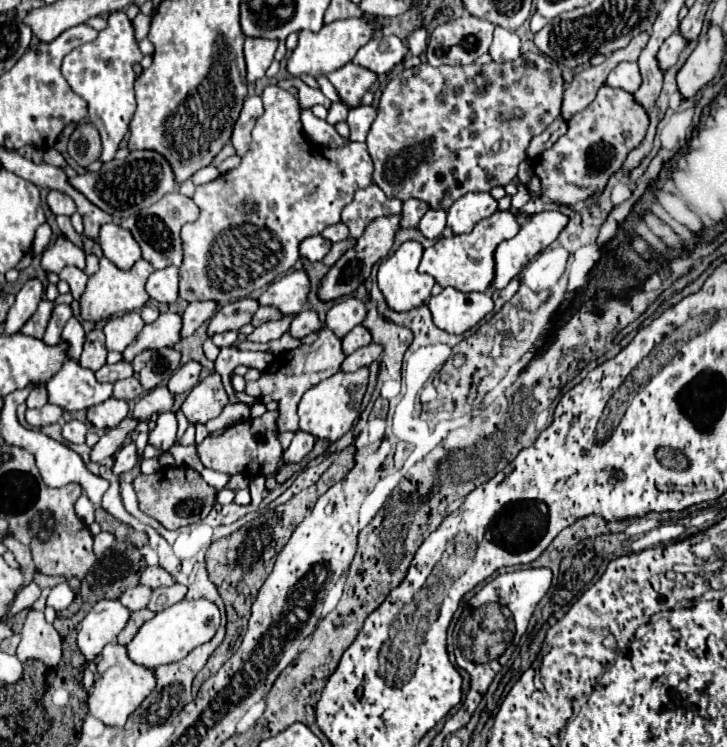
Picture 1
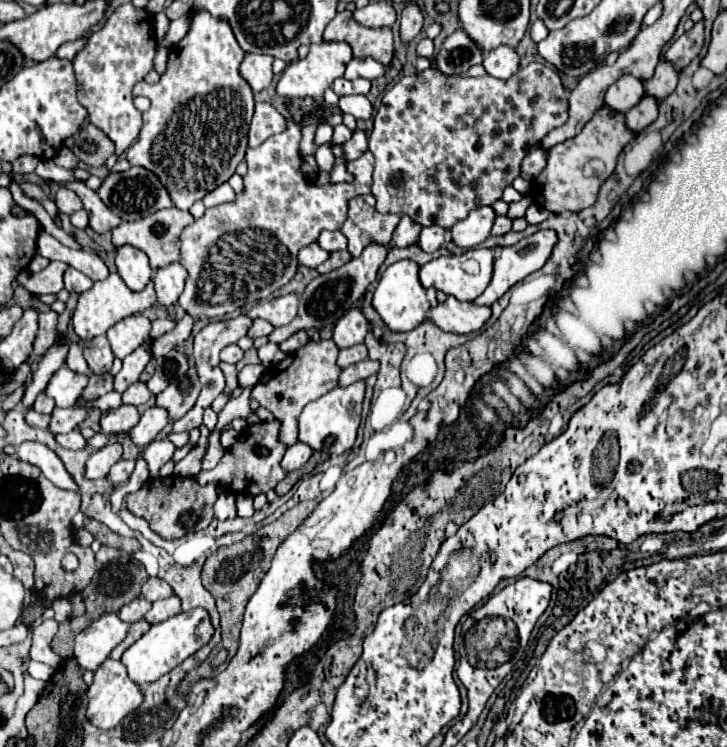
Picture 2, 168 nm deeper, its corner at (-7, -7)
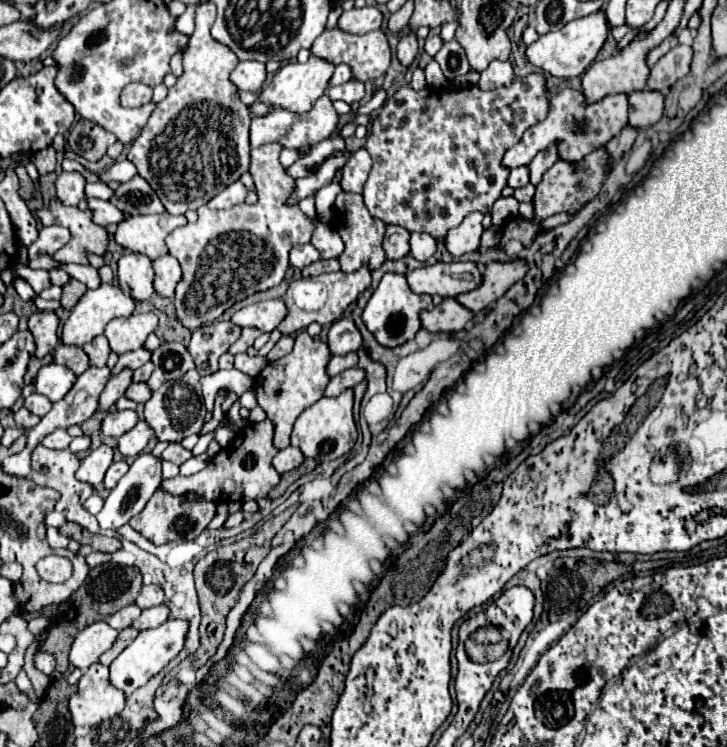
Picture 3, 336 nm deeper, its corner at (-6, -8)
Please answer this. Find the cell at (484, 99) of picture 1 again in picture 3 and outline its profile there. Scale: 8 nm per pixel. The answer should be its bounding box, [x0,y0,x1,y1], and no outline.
[362,72,550,240]

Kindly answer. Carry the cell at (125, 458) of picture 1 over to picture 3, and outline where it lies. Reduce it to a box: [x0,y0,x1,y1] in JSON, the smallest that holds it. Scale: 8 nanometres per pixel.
[104,460,128,490]

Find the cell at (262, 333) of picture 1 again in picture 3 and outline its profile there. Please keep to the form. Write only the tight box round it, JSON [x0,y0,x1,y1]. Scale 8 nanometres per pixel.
[278,264,370,334]

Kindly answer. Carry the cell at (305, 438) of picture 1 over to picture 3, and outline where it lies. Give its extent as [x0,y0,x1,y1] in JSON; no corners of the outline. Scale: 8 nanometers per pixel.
[274,446,304,474]

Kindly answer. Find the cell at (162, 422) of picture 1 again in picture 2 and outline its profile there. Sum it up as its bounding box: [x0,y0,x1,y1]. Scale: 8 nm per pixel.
[143,439,175,479]

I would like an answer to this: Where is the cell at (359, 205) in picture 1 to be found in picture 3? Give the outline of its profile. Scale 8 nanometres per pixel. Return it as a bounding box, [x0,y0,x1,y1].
[336,192,386,272]

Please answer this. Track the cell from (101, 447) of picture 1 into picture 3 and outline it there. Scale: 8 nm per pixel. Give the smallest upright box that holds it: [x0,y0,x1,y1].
[76,444,114,488]

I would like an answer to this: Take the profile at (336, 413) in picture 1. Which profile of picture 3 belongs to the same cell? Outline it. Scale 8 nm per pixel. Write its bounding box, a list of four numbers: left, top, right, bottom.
[292,388,356,462]

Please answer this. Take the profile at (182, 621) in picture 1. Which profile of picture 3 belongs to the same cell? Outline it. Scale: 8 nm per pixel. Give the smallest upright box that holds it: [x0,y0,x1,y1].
[110,618,188,694]

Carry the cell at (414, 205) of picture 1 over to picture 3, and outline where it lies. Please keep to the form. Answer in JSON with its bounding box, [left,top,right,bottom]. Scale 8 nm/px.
[384,226,410,258]

